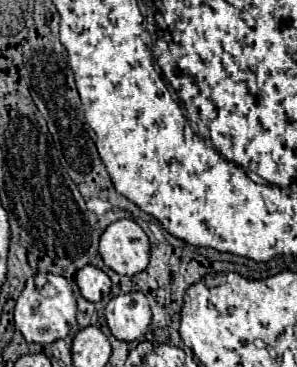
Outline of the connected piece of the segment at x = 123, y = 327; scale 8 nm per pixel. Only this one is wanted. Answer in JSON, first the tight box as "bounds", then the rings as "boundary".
{"bounds":[104,291,152,343],"boundary":[[[140,291],[114,297],[106,305],[104,315],[112,335],[126,343],[144,337],[152,319],[148,299]]]}

